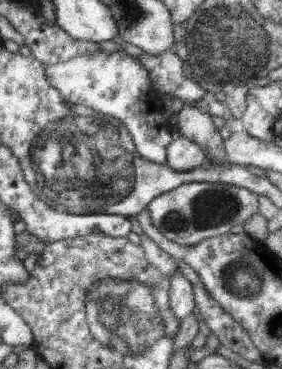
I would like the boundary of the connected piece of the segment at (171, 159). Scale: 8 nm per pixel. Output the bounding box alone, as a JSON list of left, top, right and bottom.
[165,134,206,172]

